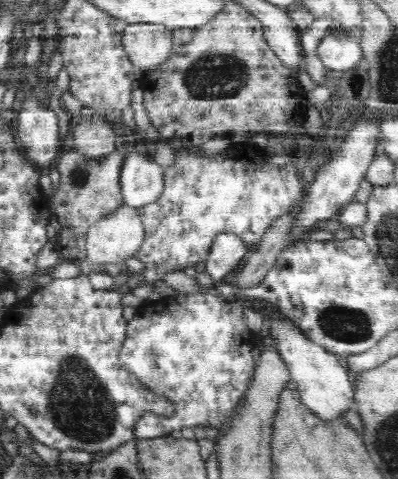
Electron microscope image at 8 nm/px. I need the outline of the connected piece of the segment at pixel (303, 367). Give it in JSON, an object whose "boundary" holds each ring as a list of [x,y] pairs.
{"boundary":[[[271,316],[270,337],[272,344],[276,345],[280,357],[290,371],[290,378],[297,384],[303,404],[320,420],[343,419],[344,413],[351,410],[354,405],[355,386],[348,376],[348,368],[340,364],[338,356],[326,350],[323,346],[312,342],[304,333],[285,317]]]}

